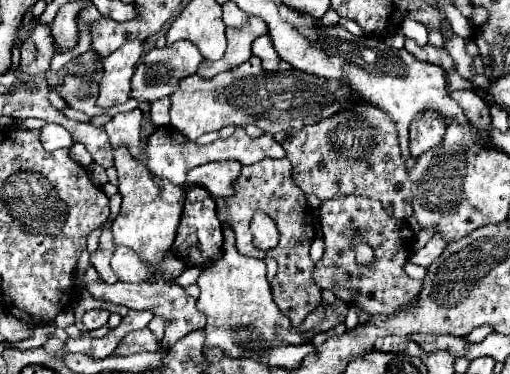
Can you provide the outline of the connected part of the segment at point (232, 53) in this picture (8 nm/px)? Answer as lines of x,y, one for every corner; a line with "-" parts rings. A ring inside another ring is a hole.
251,16
245,26
227,28
225,34
227,34
227,52
225,52
225,56
221,60
215,60
215,62
203,60
201,68
197,70
199,76
217,76
219,72
231,70
231,68
247,62
251,58
253,40
261,34
267,34
267,28
265,28
265,24
261,24
261,20

